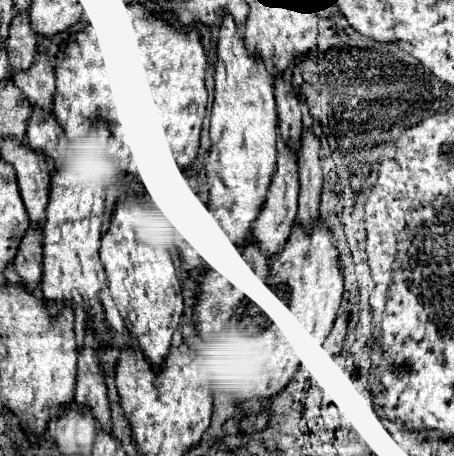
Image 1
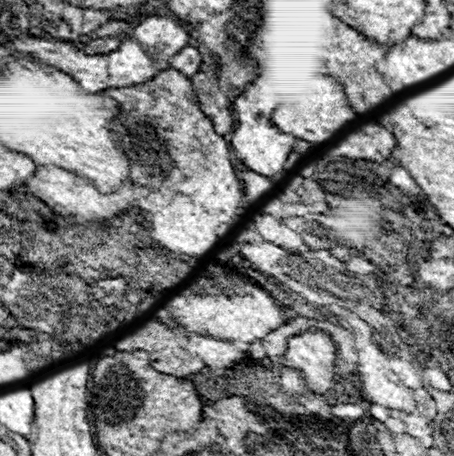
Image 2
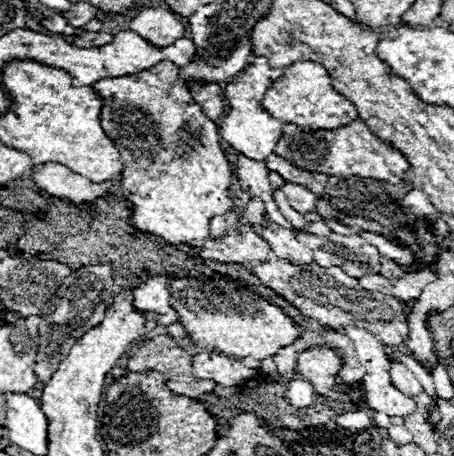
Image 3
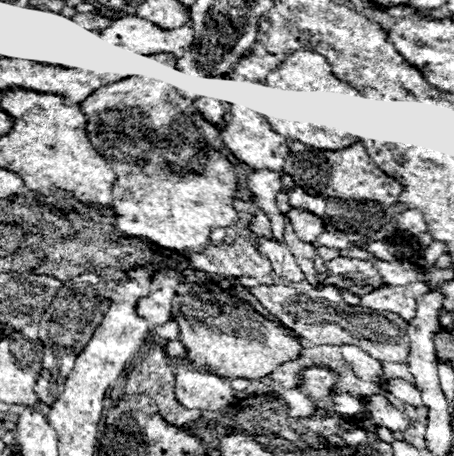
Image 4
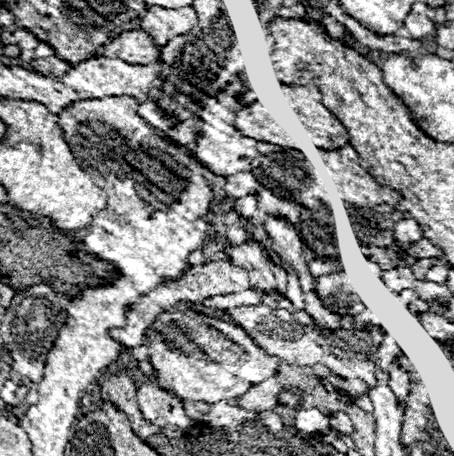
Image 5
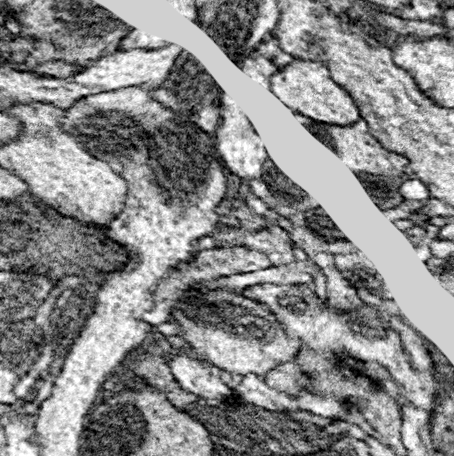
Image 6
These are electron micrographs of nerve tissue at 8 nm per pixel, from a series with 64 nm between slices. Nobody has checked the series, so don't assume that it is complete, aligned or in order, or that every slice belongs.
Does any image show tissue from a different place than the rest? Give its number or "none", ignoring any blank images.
1

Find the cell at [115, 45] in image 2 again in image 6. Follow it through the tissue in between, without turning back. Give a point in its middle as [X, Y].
[46, 70]

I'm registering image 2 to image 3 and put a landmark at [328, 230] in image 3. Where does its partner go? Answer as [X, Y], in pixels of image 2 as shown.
[317, 213]

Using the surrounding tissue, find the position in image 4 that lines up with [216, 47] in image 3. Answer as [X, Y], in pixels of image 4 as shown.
[217, 36]

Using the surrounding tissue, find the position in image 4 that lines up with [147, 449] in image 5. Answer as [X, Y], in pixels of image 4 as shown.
[184, 438]

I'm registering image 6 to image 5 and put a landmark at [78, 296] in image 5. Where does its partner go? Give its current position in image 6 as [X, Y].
[109, 284]

